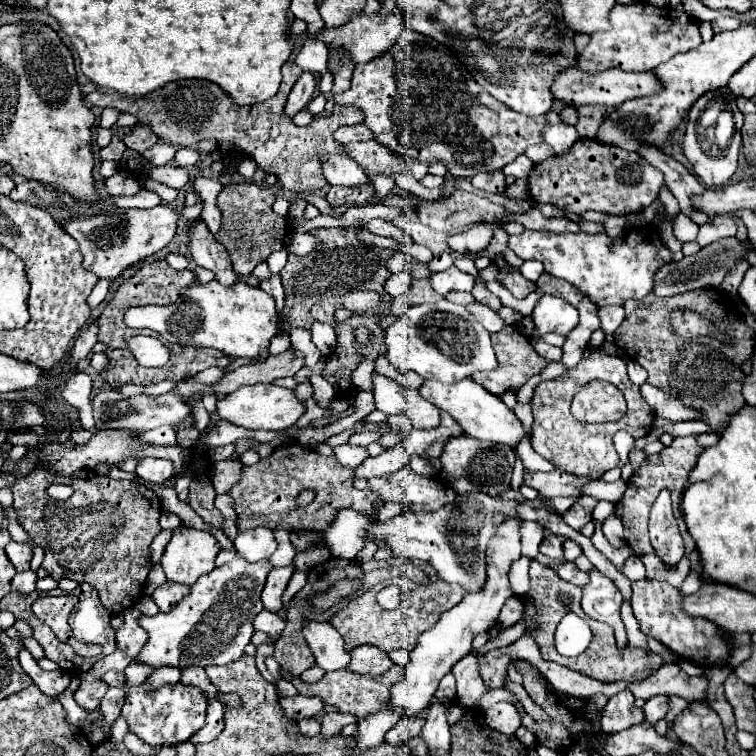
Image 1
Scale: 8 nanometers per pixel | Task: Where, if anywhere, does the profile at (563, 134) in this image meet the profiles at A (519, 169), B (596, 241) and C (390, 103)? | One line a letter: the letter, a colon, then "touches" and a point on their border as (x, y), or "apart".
A: apart
B: apart
C: touches (543, 128)

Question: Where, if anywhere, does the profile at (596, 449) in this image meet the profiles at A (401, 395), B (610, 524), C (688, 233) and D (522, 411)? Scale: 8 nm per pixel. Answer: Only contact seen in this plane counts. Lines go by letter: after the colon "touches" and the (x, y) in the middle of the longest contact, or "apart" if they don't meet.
A: apart
B: apart
C: apart
D: touches (533, 420)

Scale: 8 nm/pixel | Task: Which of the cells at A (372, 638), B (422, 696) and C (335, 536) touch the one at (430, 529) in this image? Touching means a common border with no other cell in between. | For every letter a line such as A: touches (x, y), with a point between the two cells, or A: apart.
A: touches (443, 580)
B: touches (485, 562)
C: touches (368, 529)

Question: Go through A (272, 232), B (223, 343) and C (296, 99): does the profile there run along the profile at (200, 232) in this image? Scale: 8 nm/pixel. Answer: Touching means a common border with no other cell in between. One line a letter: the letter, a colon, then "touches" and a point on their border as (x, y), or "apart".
A: touches (228, 254)
B: touches (225, 284)
C: apart

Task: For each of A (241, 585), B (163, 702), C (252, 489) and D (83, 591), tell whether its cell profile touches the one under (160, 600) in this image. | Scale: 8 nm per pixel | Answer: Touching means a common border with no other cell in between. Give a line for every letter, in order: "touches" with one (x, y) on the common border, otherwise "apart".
A: touches (177, 604)
B: apart
C: apart
D: apart

